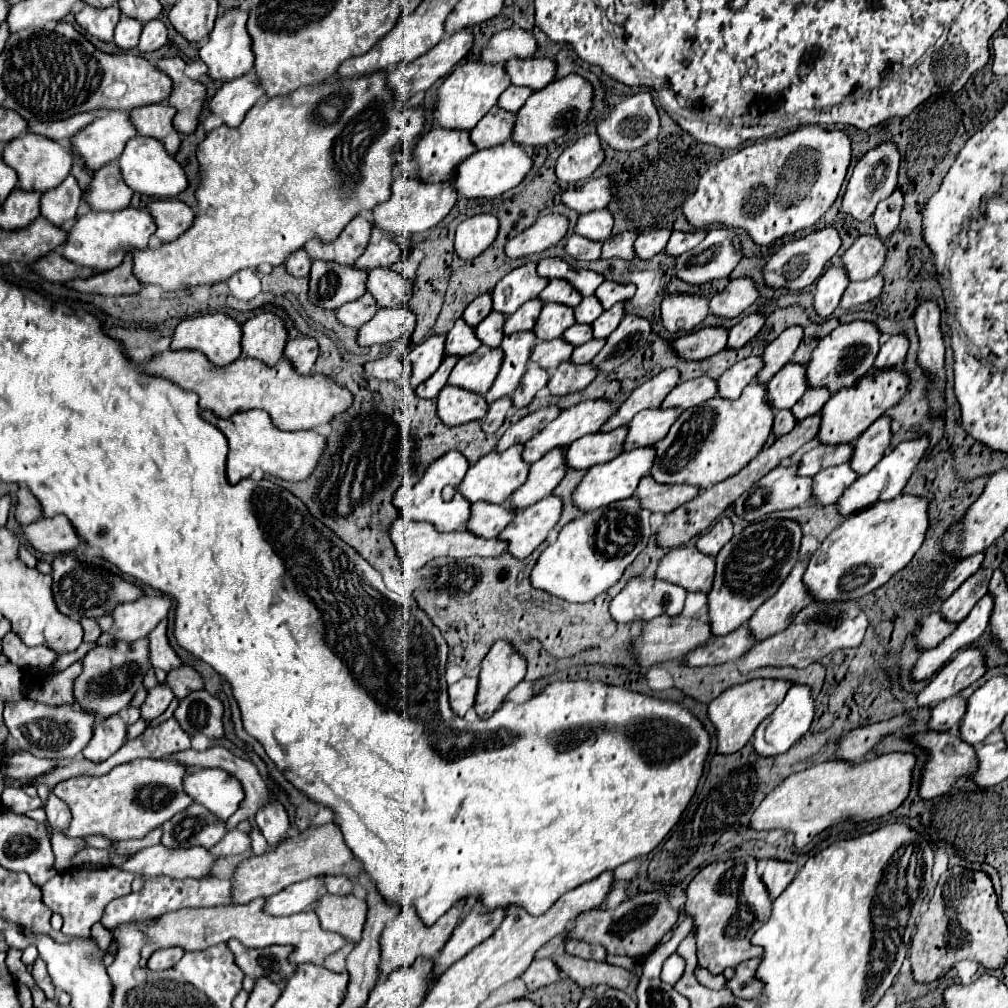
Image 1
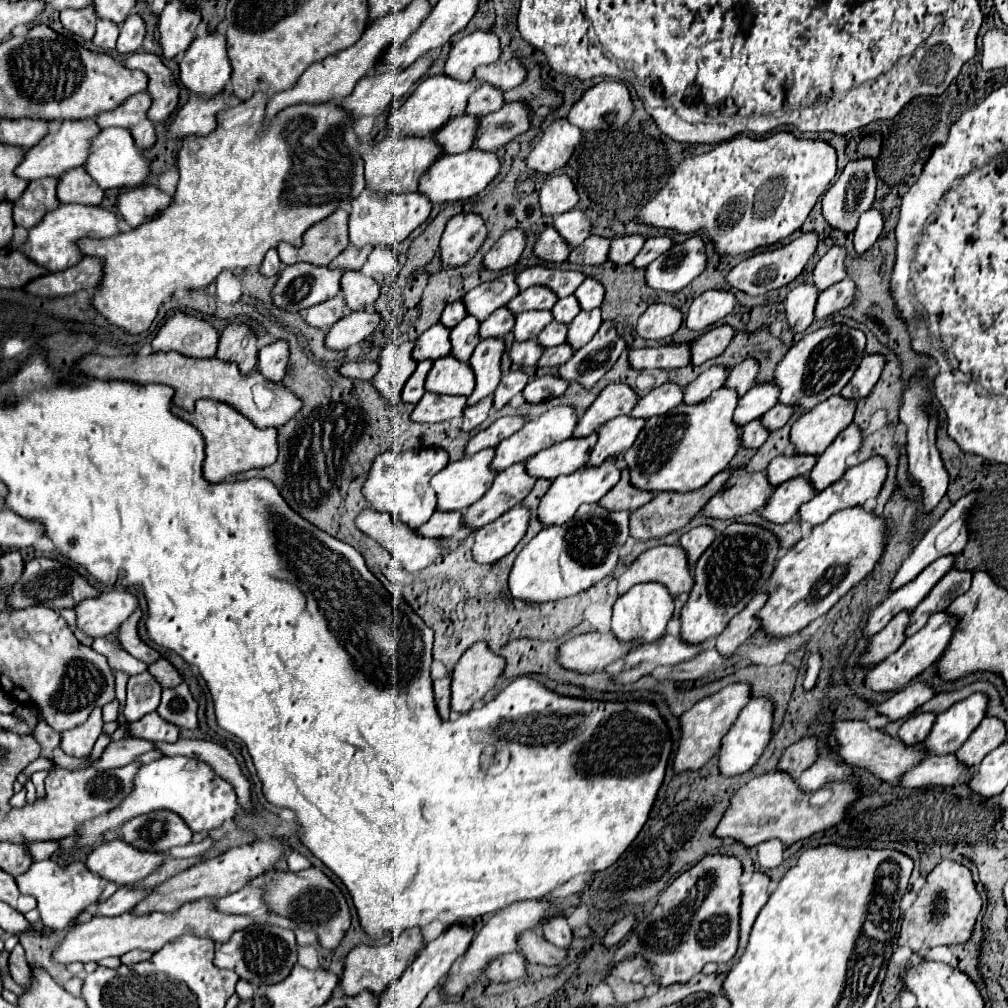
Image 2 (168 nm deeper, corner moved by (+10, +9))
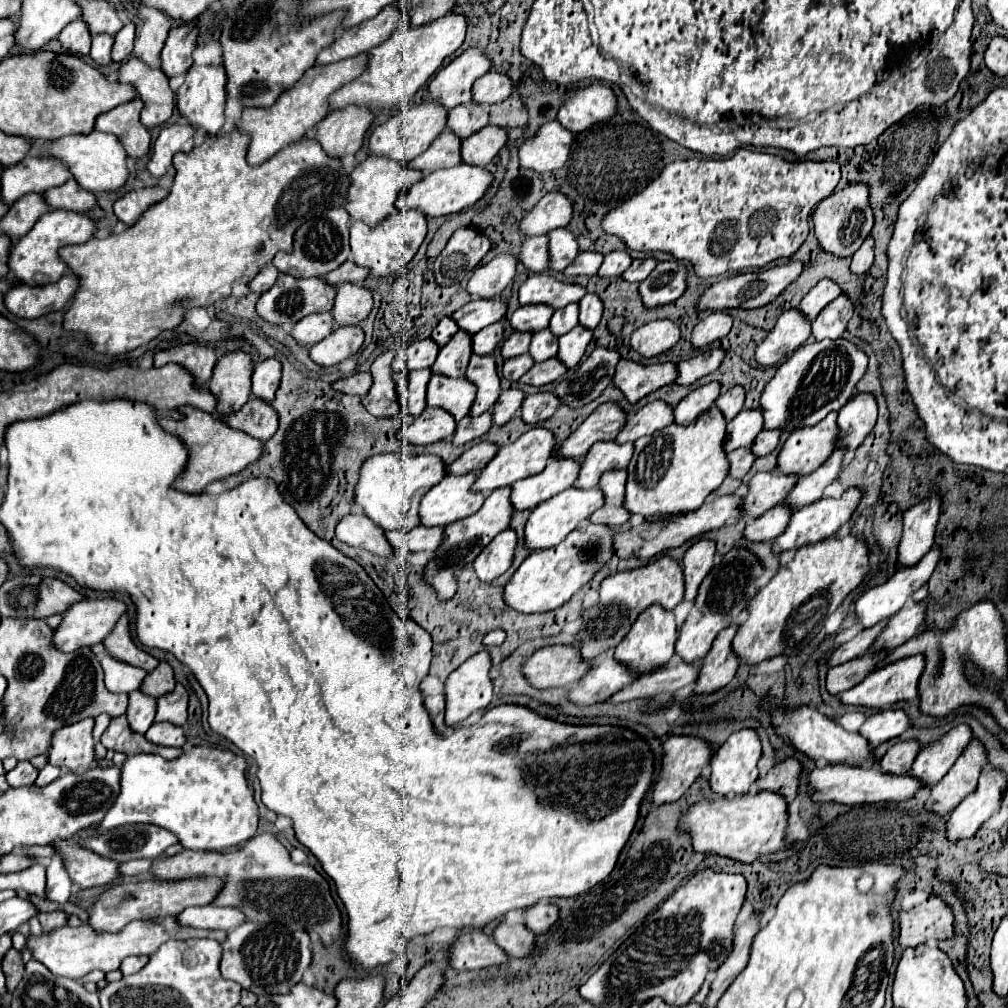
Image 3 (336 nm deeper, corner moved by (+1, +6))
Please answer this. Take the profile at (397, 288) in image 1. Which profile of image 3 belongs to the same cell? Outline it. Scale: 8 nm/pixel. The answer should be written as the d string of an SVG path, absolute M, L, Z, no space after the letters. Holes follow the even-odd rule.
M341 283L333 305L333 317L337 325L357 325L373 309L371 289L359 283Z

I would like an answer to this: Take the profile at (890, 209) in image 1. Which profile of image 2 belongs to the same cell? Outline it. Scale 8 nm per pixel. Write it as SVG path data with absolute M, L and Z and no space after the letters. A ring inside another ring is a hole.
M870 208L860 216L860 222L854 230L854 252L860 256L864 254L880 236L882 232L882 216L876 208Z

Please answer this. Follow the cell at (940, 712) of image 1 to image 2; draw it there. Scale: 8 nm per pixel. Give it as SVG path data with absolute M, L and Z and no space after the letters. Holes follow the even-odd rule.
M914 714L910 716L898 730L896 738L902 740L906 746L914 746L914 744L920 744L928 732L932 730L932 724L934 724L936 716L934 714Z

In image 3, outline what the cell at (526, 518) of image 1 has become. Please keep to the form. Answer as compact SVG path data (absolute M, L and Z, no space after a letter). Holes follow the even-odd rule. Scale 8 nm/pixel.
M505 529L501 531L473 561L473 567L477 571L477 577L481 581L493 581L495 577L503 575L515 557L517 549L517 533L515 529Z

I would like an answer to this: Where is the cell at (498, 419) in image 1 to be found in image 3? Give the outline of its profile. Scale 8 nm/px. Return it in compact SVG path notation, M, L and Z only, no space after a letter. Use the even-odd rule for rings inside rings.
M491 411L479 415L479 417L471 417L467 415L465 419L461 419L457 423L457 431L455 431L455 439L453 445L465 445L473 439L479 439L481 435L485 435L493 425L493 415Z

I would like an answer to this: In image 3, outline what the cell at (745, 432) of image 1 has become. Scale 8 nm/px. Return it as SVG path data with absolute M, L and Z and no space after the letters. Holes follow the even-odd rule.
M717 405L701 413L693 423L671 423L653 435L635 441L635 453L629 461L629 479L625 507L645 519L655 515L675 515L695 511L705 497L715 491L729 475L729 459L725 451L727 421Z

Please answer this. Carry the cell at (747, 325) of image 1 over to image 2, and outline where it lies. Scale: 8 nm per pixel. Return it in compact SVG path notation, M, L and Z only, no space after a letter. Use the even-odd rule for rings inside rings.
M728 324L706 332L704 336L700 336L690 346L690 364L692 366L700 366L700 364L704 364L710 358L720 356L726 350L726 346L730 344L732 338L734 338L734 330Z

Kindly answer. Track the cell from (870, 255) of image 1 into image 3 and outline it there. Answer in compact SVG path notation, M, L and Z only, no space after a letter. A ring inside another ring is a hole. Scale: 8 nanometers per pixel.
M821 279L805 297L803 301L799 303L799 309L809 317L809 319L815 319L819 315L819 311L831 303L835 297L841 295L841 287L831 281L831 279Z

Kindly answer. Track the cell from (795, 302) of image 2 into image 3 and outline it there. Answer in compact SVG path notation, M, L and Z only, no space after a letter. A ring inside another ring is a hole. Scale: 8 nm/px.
M797 307L781 313L777 325L771 329L767 339L757 347L757 363L769 367L779 363L785 355L797 351L811 335L811 319L803 315Z

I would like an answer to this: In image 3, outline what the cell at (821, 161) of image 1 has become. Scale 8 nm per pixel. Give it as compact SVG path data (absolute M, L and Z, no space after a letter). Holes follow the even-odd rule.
M747 147L727 157L673 161L649 187L609 211L603 219L603 229L621 237L629 249L669 251L677 259L693 263L701 277L759 269L775 259L791 257L803 245L813 207L833 193L839 179L841 167L837 161L787 161Z

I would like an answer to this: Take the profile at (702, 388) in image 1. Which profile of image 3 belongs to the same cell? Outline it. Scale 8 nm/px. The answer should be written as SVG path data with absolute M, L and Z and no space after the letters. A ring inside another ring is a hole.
M655 399L651 403L647 403L643 409L639 409L635 415L631 415L625 423L625 427L621 429L621 433L615 437L615 441L619 443L627 443L627 441L637 441L639 437L651 435L653 431L659 431L661 427L673 423L673 407L667 401Z

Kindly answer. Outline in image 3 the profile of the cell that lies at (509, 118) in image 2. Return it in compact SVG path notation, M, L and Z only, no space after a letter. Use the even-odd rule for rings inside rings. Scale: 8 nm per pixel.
M487 125L481 131L473 133L469 139L463 139L463 163L485 167L507 143L507 131L497 125Z

